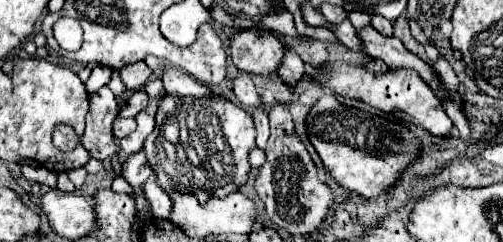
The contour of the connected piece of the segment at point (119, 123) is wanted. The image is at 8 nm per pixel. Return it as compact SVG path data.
M117 117L115 119L115 123L113 123L113 135L115 135L115 139L123 139L123 137L127 137L133 131L135 131L135 119L133 117L129 117L129 119Z

